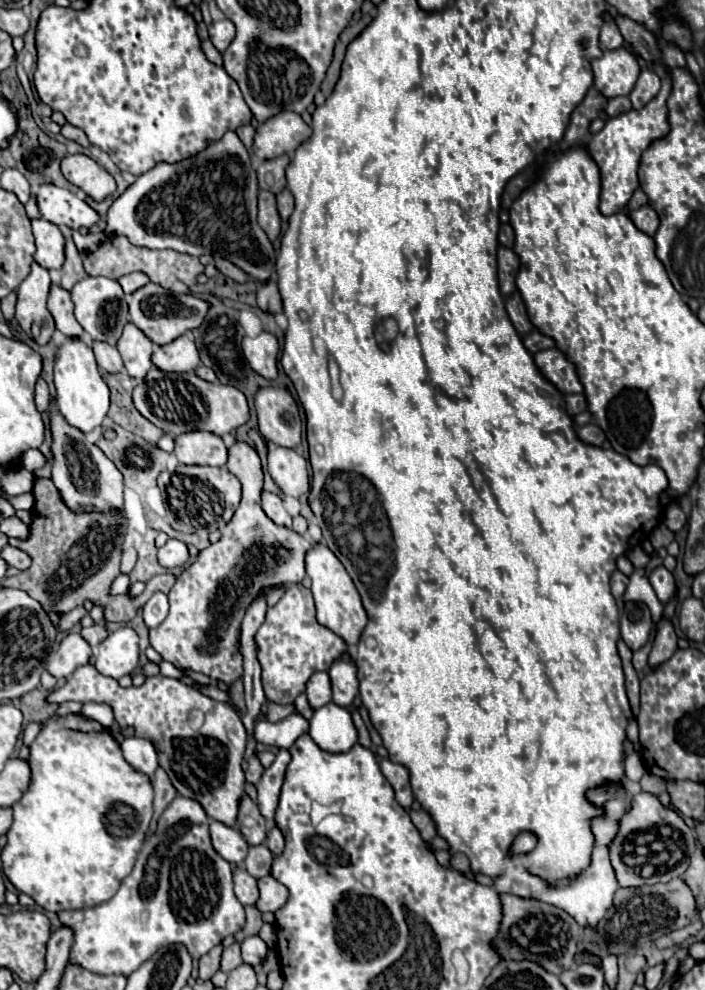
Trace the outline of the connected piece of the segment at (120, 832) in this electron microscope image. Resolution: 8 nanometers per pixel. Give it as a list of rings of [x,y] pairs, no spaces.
[[[82,713],[50,715],[30,745],[30,785],[12,807],[14,821],[2,849],[2,871],[10,883],[30,895],[46,911],[88,909],[114,897],[124,877],[130,875],[136,855],[152,819],[152,783],[134,769],[120,751],[110,731]]]

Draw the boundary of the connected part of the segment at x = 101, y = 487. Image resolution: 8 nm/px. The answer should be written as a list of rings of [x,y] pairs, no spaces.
[[[52,413],[52,455],[54,455],[54,467],[52,467],[52,483],[56,485],[60,499],[68,509],[74,513],[88,513],[88,511],[122,511],[124,509],[124,479],[116,465],[92,443],[86,441],[82,431],[76,431],[76,427],[68,427],[64,419],[60,419],[60,413]]]

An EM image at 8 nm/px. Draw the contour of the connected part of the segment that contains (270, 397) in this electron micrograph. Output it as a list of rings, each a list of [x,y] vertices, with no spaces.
[[[260,387],[256,393],[256,413],[266,441],[290,449],[300,445],[302,423],[292,395],[278,387]]]

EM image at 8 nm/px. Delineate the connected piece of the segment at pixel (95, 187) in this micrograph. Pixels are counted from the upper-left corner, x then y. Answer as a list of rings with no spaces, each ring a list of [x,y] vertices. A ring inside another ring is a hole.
[[[86,155],[64,157],[62,173],[70,183],[80,187],[94,201],[104,201],[108,195],[112,195],[116,191],[114,177]]]

